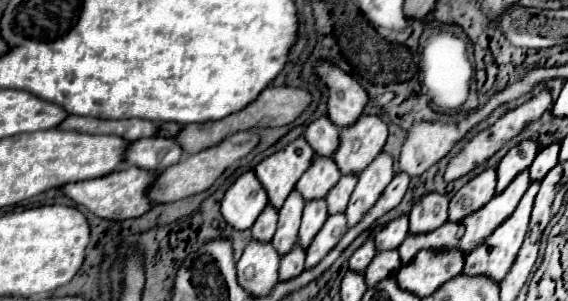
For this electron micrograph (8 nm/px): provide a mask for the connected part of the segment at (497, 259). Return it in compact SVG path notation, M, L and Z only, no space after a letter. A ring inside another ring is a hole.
M532 182L532 186L526 190L524 198L520 200L520 206L516 208L516 214L512 214L512 218L508 218L508 222L504 222L504 226L500 226L500 230L496 230L496 234L492 234L492 238L488 238L488 242L484 242L484 246L480 246L480 250L472 250L472 254L466 254L464 274L468 274L468 276L488 276L496 284L502 284L502 280L512 270L512 264L514 264L514 260L518 256L518 250L524 242L524 236L528 232L528 222L530 222L530 214L532 214L532 206L534 206L534 198L536 198L538 190L540 190L540 182Z

